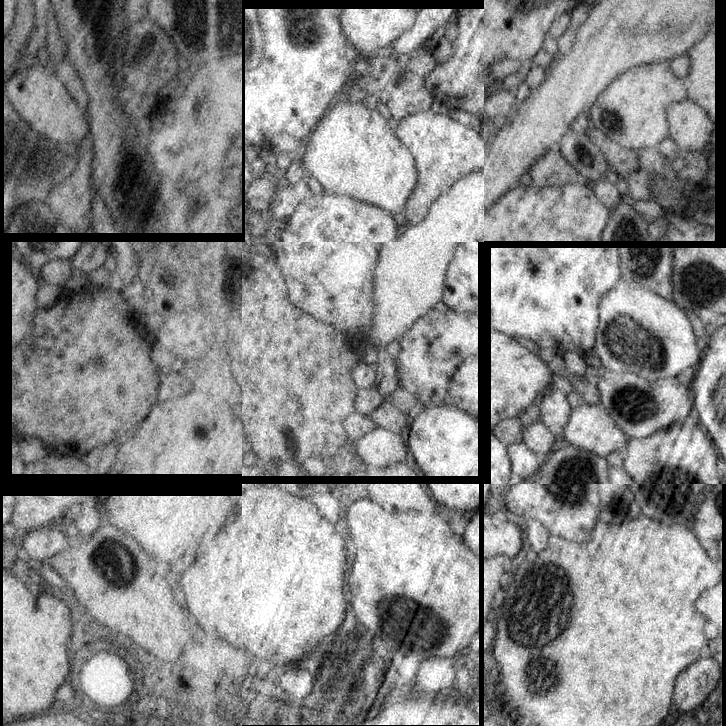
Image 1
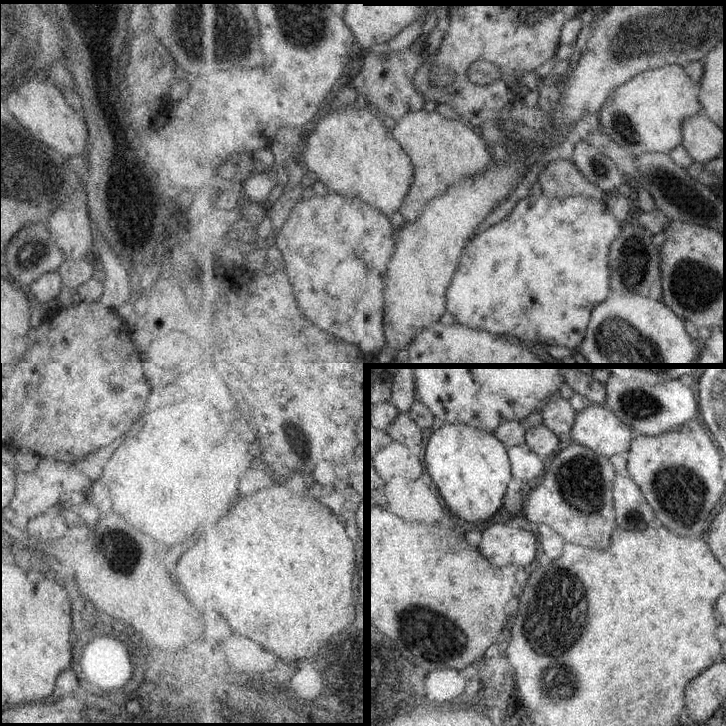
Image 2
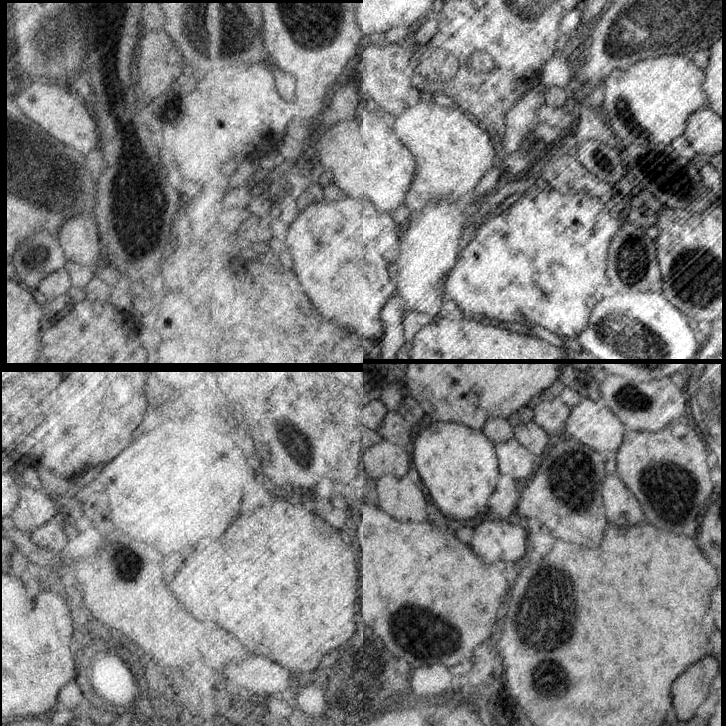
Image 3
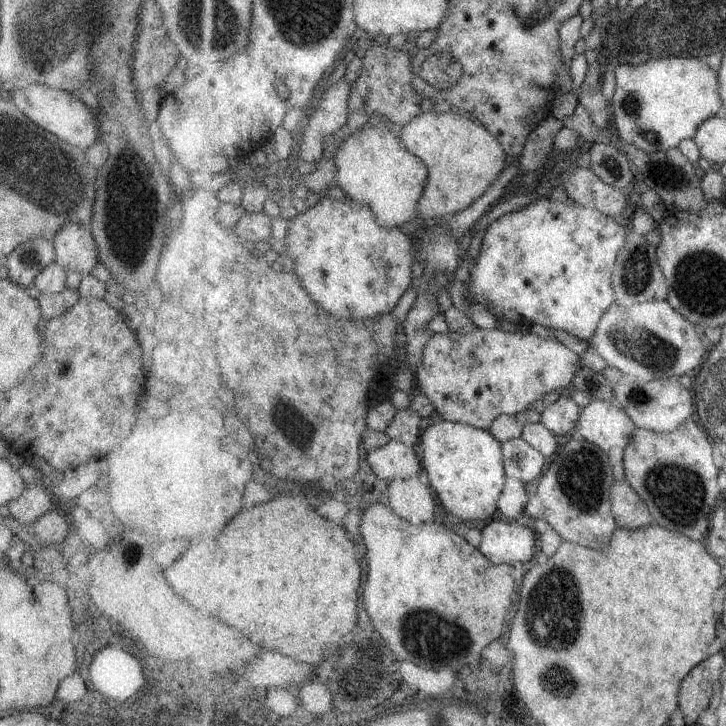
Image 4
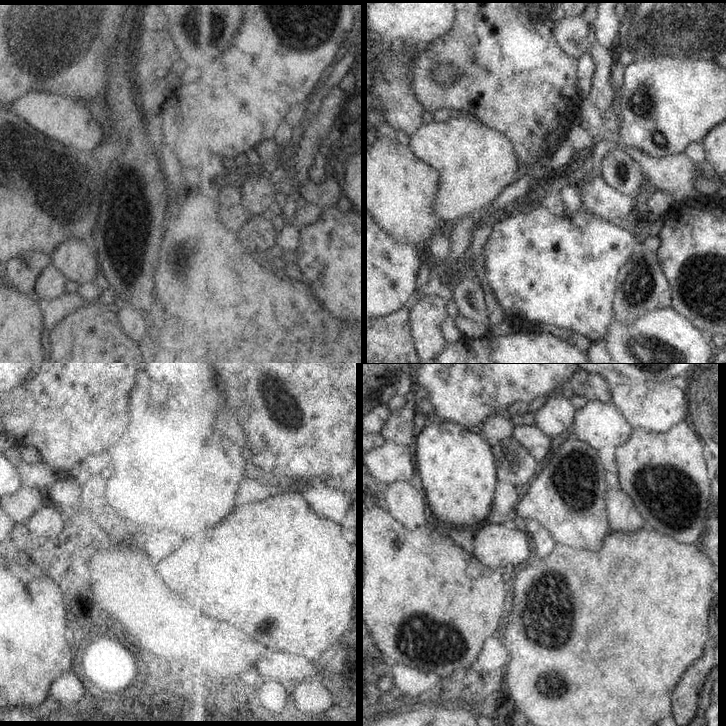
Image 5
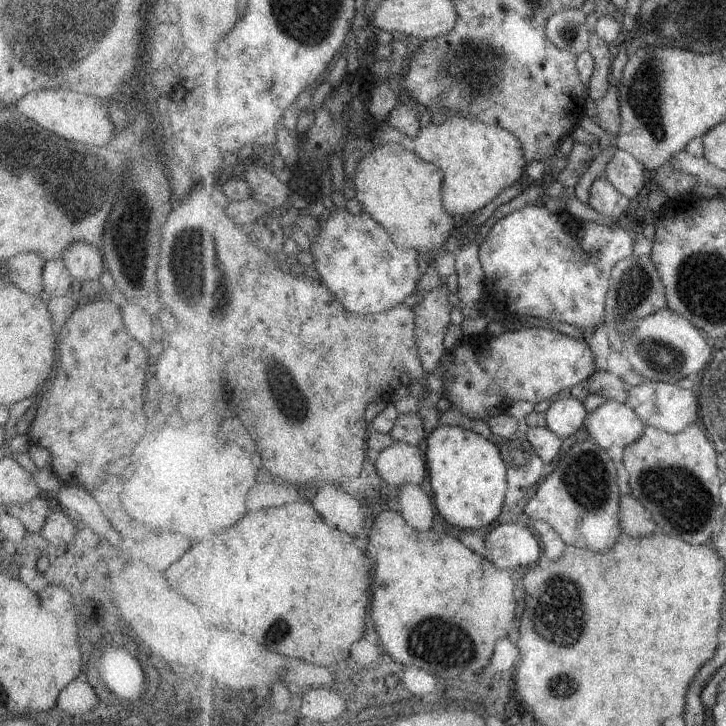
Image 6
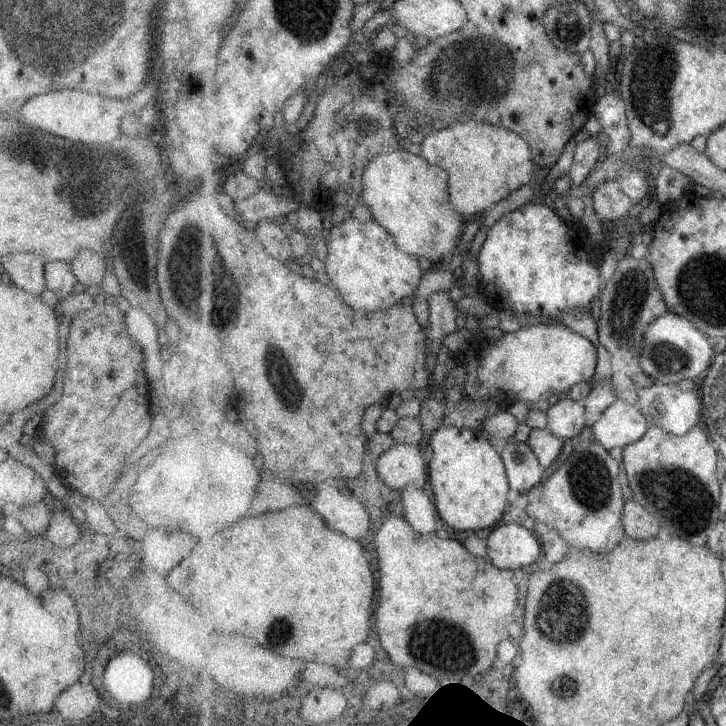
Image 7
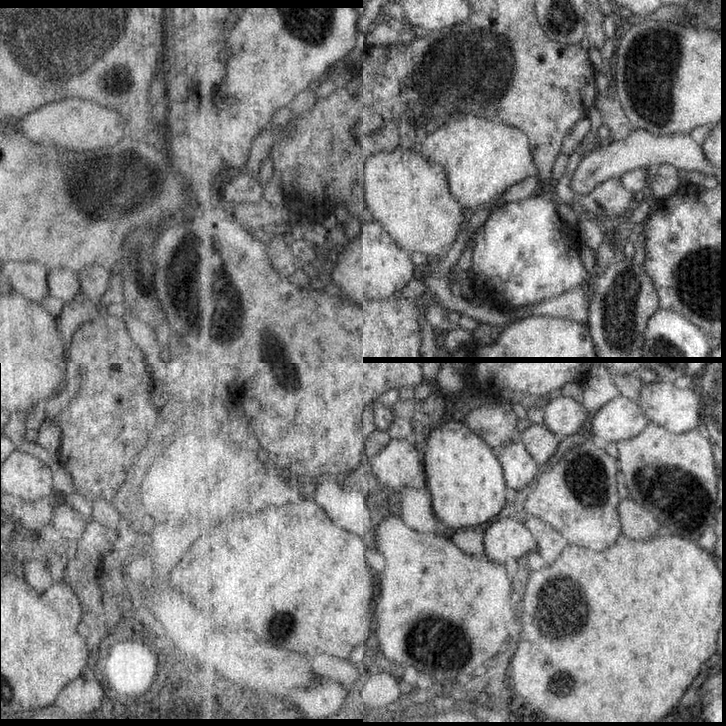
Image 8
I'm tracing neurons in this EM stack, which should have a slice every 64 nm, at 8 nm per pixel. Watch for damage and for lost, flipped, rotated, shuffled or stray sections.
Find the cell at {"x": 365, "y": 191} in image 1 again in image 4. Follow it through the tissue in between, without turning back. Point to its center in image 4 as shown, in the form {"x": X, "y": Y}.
{"x": 373, "y": 166}

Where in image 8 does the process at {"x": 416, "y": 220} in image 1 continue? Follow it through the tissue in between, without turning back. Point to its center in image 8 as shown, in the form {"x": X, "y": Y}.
{"x": 484, "y": 157}

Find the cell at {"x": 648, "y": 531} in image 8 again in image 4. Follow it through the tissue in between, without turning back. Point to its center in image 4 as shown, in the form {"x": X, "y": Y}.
{"x": 630, "y": 509}

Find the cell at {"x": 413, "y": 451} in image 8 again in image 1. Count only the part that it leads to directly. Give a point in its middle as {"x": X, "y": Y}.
{"x": 381, "y": 448}

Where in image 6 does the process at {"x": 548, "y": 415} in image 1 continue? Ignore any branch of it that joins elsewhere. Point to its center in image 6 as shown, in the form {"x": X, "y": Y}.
{"x": 567, "y": 414}

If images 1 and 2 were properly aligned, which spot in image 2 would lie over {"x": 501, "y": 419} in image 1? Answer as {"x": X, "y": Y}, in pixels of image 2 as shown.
{"x": 502, "y": 420}

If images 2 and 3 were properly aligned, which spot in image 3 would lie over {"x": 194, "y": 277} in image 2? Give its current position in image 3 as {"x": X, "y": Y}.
{"x": 201, "y": 276}

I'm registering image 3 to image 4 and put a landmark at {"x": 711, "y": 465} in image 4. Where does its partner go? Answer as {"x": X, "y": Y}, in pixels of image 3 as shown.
{"x": 705, "y": 466}

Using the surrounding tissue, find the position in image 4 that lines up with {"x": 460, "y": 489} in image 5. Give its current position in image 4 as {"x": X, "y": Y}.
{"x": 469, "y": 489}

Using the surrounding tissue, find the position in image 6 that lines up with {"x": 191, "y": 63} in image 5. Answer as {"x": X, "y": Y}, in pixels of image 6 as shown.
{"x": 194, "y": 58}

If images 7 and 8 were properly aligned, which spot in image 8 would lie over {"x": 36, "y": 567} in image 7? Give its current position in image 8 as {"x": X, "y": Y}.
{"x": 37, "y": 559}

